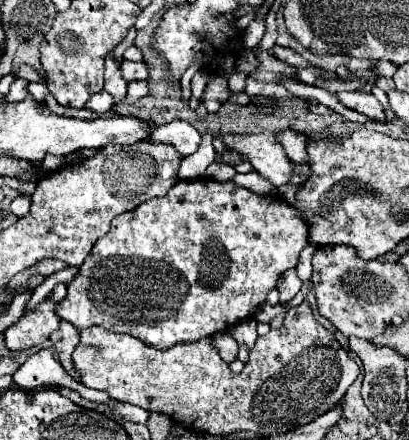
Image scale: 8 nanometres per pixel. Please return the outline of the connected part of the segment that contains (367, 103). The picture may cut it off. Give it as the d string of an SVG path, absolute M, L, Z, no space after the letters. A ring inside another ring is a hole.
M341 91L341 93L335 93L335 97L339 99L341 105L345 105L345 107L349 107L349 109L353 109L353 111L359 111L359 113L365 113L367 117L385 121L383 107L381 107L381 103L377 101L377 97L375 97L373 93Z

